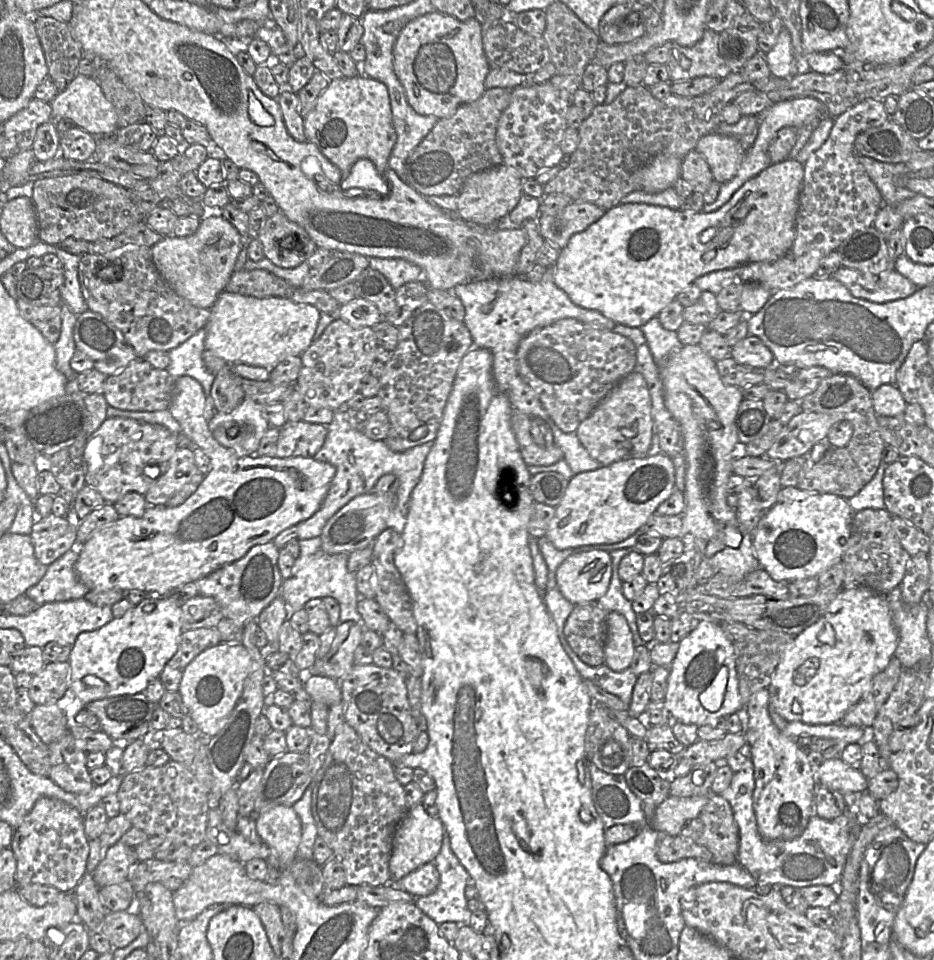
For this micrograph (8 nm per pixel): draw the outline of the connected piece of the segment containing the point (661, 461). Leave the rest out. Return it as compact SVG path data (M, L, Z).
M661 452L645 458L621 460L601 466L596 470L576 474L569 480L562 500L555 507L555 515L550 521L544 537L547 537L560 550L584 545L619 543L642 528L656 513L658 506L667 500L674 490L675 468L673 462Z

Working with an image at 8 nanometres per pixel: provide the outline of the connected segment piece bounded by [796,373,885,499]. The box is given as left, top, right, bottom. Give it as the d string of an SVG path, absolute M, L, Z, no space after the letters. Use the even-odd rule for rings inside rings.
M833 373L799 404L803 411L830 414L839 421L850 422L853 434L845 447L832 447L818 462L808 465L796 487L809 492L835 494L844 499L853 497L876 473L885 445L878 430L871 391L852 375Z

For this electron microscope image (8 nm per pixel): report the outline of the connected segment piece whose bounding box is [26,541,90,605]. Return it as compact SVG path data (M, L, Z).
M78 541L72 548L47 567L39 583L26 591L37 604L84 598L89 588L75 573L75 563L84 543Z

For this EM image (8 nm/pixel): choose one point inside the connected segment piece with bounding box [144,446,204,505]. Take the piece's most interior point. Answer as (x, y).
(182, 470)

